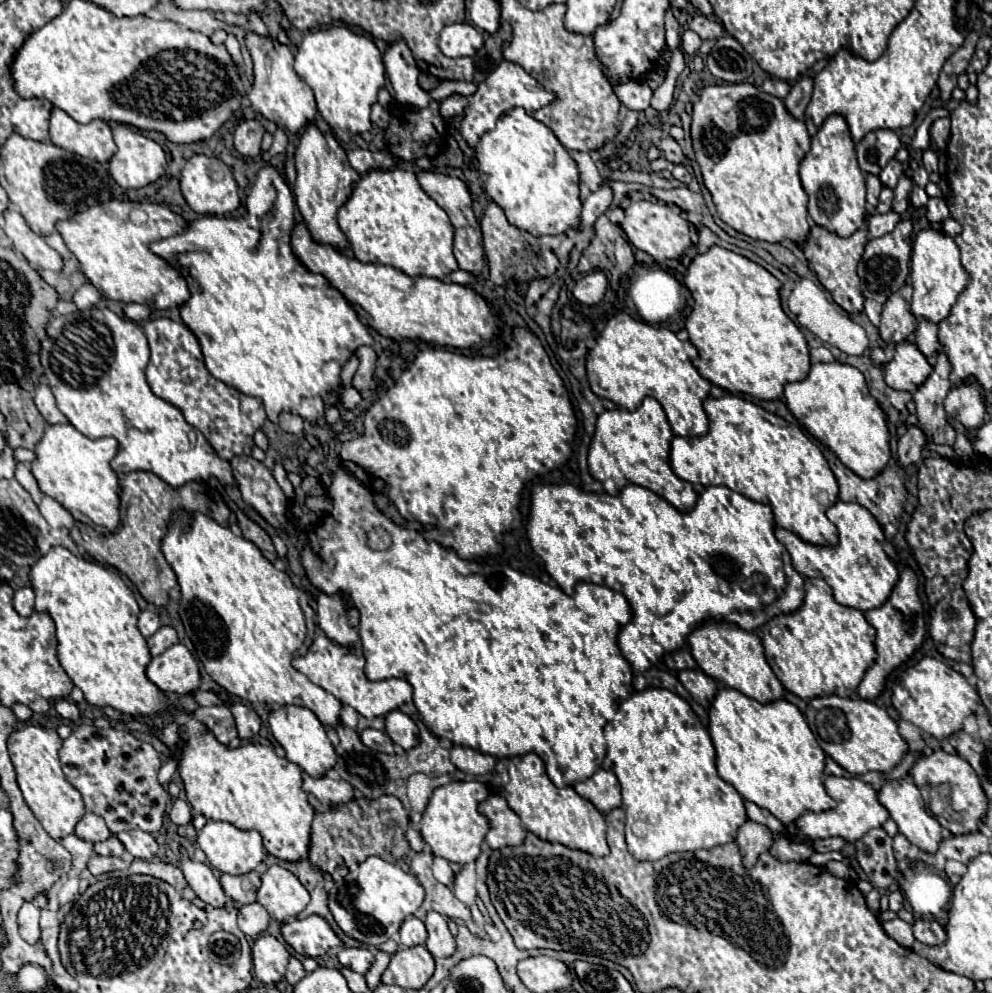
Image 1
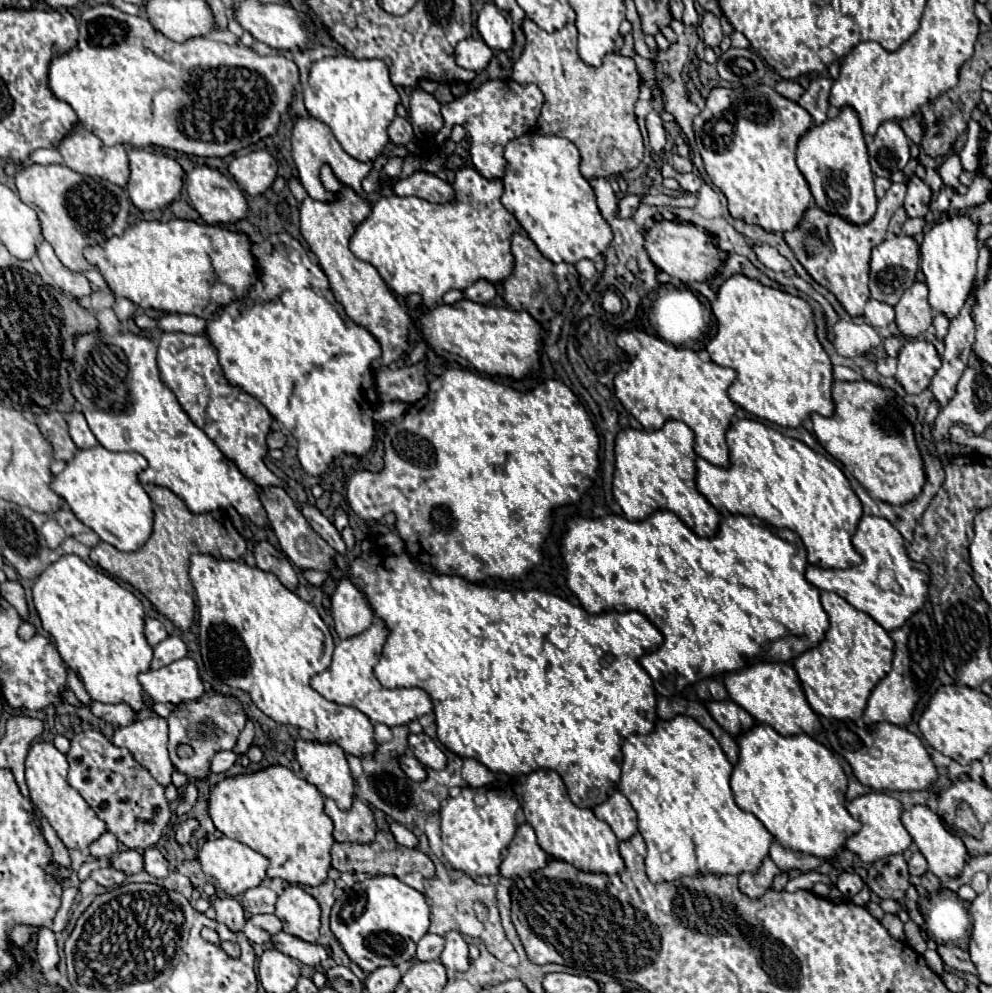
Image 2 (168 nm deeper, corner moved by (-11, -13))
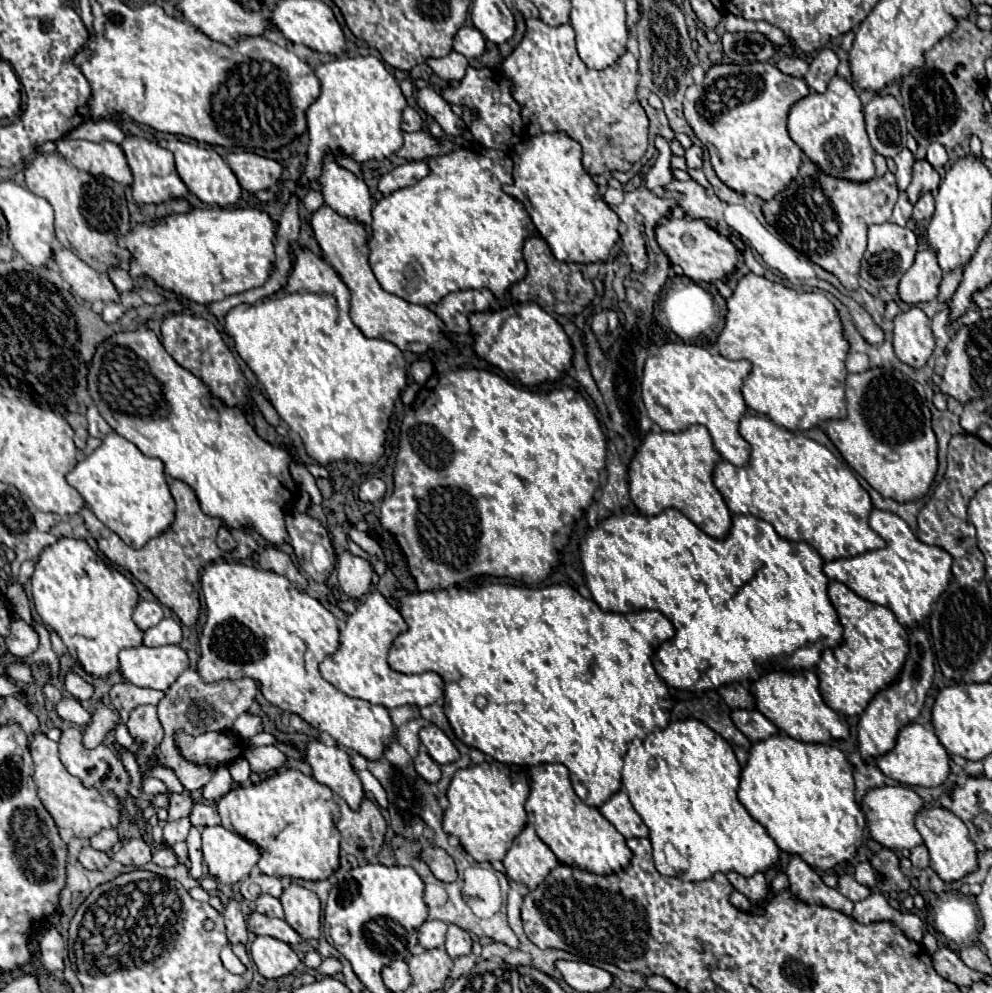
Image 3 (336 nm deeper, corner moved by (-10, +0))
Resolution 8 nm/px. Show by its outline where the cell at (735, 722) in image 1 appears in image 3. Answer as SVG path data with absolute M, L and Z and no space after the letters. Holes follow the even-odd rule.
M774 734L766 740L754 742L748 754L748 762L740 772L738 800L744 804L750 816L768 830L778 848L788 854L798 854L814 870L828 870L838 862L850 860L856 848L862 844L866 820L854 798L852 766L846 756L832 744L802 742L786 734Z

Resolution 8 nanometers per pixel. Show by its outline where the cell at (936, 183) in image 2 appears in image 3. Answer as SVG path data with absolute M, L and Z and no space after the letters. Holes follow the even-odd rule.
M936 142L936 144L930 144L930 146L928 146L928 156L926 156L926 160L928 160L934 168L940 168L940 166L944 166L944 164L948 162L948 154L946 154L944 146L940 146L940 144Z

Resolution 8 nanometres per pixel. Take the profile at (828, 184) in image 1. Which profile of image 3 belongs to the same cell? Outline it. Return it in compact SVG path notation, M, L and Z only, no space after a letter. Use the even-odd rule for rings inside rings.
M834 76L824 94L808 94L796 102L788 114L788 132L802 152L828 176L858 184L874 178L874 150L864 130L862 102L848 80Z

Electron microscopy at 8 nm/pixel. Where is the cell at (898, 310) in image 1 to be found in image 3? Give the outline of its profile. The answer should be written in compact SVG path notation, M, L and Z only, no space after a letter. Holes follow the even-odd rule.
M932 250L918 252L914 264L900 280L898 286L900 300L910 306L916 306L920 302L930 302L938 296L940 280L942 280L940 266L936 266L936 258L932 258Z

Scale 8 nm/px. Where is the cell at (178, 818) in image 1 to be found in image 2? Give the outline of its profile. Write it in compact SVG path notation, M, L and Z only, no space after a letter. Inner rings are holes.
M185 819L179 827L177 827L177 831L175 831L175 841L179 843L179 845L187 845L189 841L191 841L191 835L193 835L193 831L197 829L197 821L195 819Z

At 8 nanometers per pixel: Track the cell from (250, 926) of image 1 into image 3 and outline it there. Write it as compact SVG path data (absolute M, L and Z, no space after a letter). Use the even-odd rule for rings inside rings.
M264 894L264 896L260 896L260 898L256 900L256 908L254 908L254 910L256 910L256 912L262 912L262 914L266 914L266 916L284 918L284 910L282 910L280 902L278 902L276 898L268 896L268 894Z

